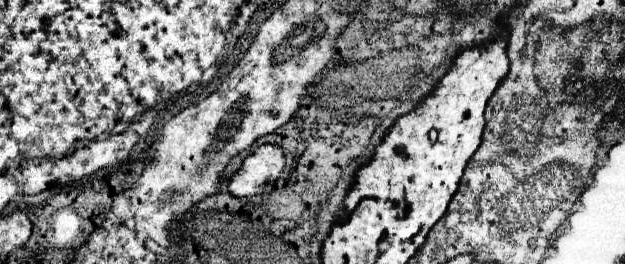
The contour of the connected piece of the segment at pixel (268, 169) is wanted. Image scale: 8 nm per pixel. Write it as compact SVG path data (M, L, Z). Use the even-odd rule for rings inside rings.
M262 144L254 154L244 160L242 170L230 178L228 192L238 198L262 194L278 180L284 164L286 158L280 144Z

